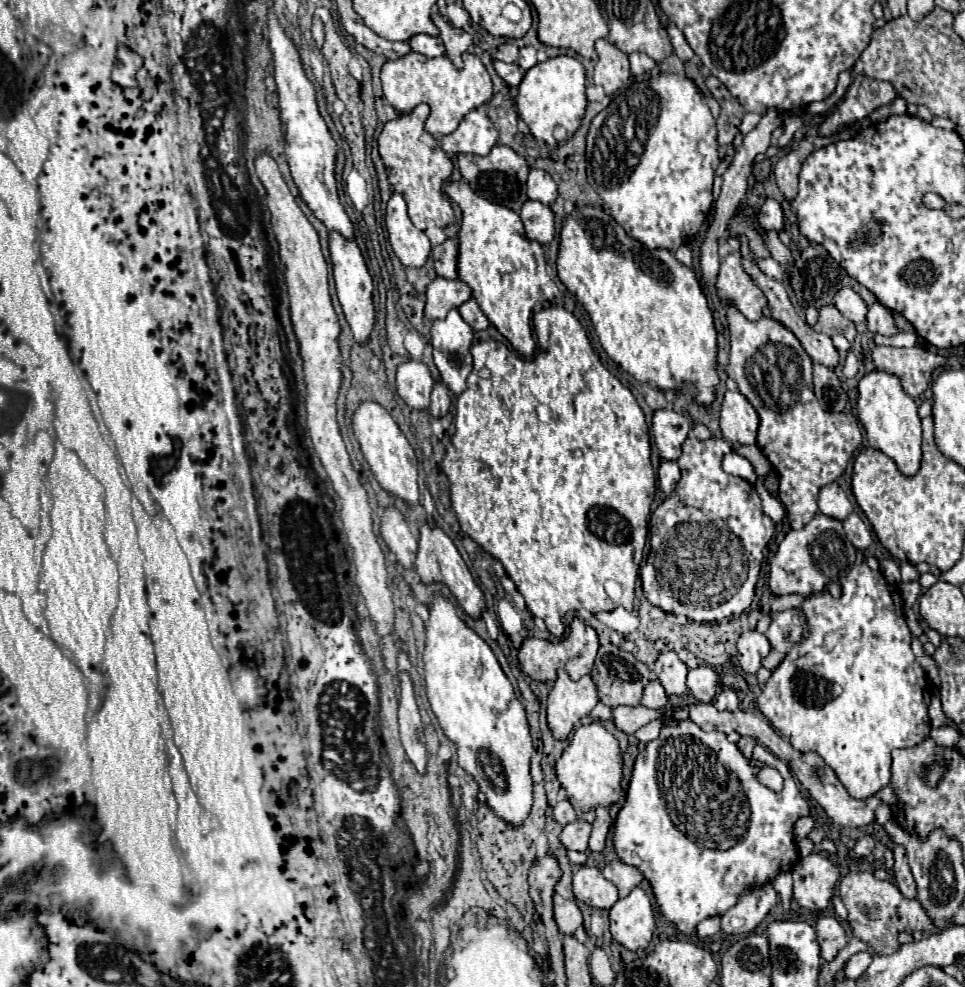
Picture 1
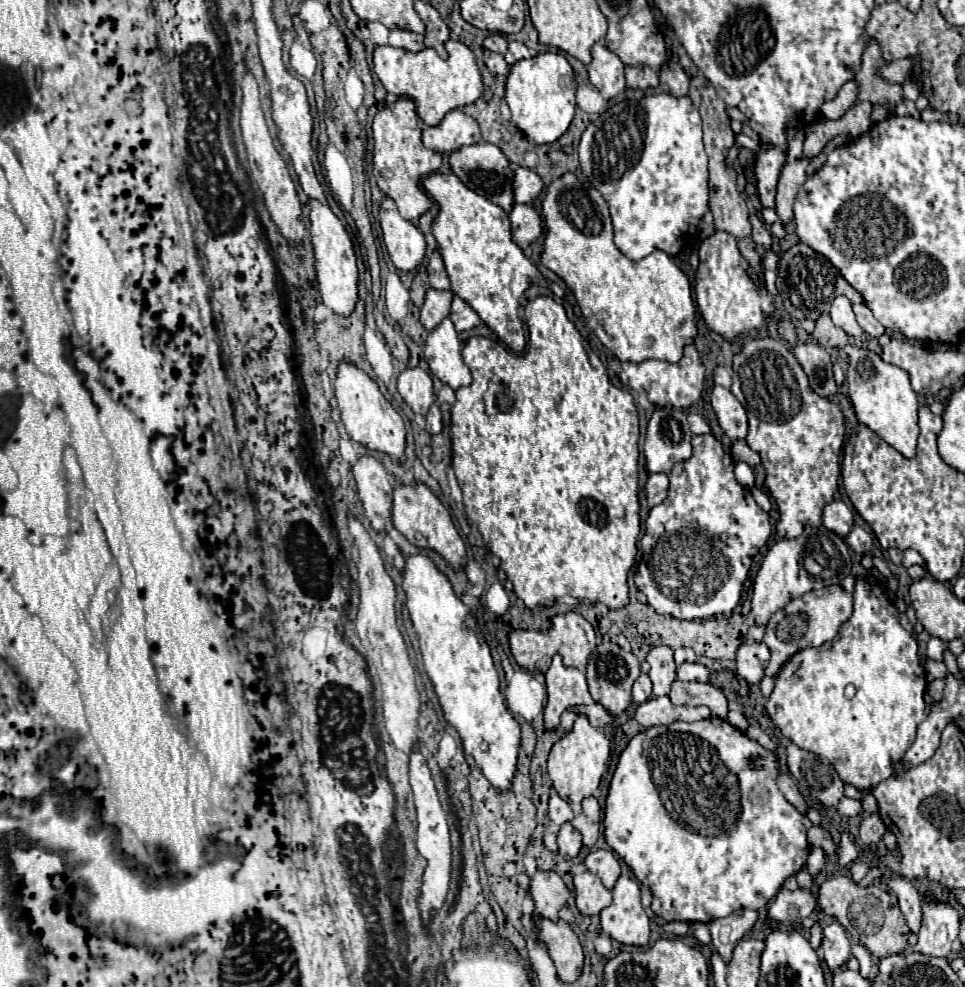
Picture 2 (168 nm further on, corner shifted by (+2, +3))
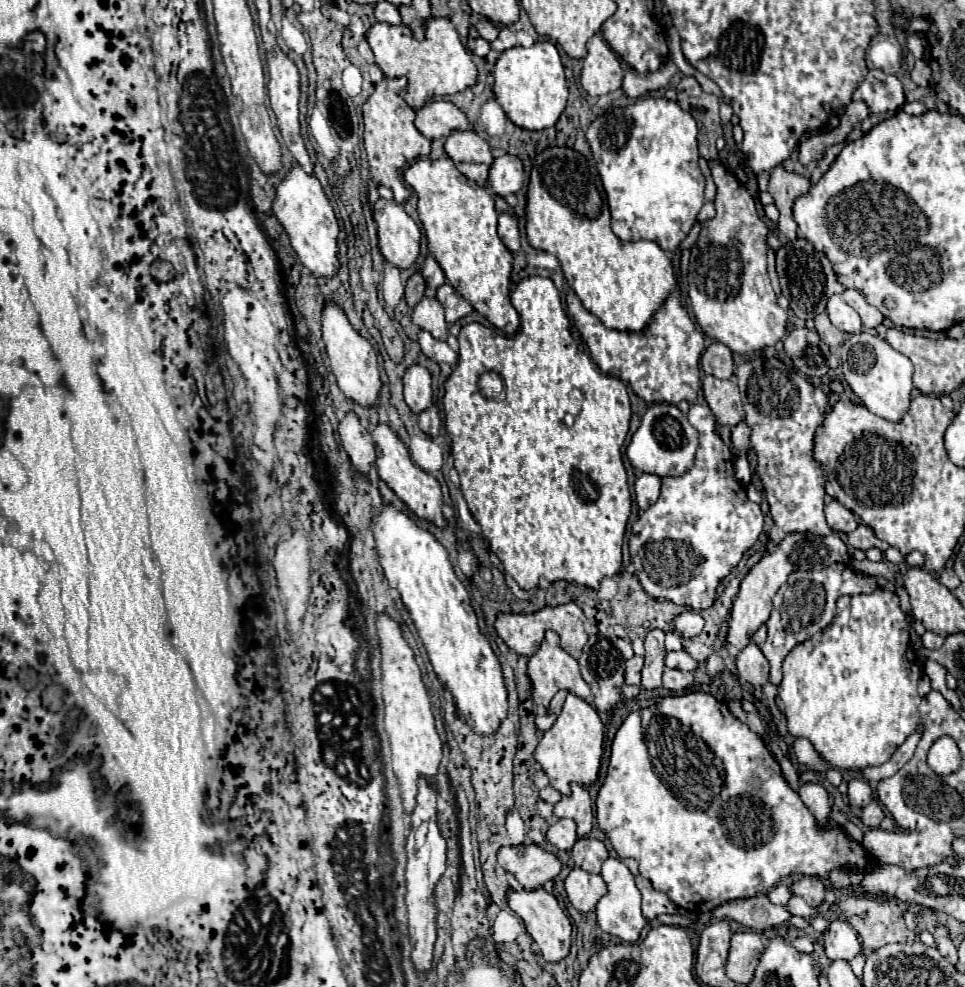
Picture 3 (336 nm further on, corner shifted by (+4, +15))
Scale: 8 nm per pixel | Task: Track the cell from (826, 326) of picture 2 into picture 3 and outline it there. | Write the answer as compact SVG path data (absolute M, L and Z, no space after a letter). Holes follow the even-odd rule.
M820 313L814 317L814 323L816 323L816 331L820 335L820 339L828 345L828 347L840 347L844 341L846 341L846 335L840 333L828 319L826 313Z

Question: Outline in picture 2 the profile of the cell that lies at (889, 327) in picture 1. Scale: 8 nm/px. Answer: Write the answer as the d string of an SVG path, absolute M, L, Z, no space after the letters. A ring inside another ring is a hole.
M864 303L854 305L854 313L856 313L856 319L858 319L860 327L862 327L870 337L880 337L880 335L882 335L882 325L874 319L872 311L870 311Z

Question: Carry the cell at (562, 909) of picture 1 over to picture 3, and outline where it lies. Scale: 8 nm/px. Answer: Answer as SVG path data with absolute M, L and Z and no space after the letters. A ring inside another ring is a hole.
M504 845L498 853L500 865L512 873L524 889L538 889L546 881L552 881L560 869L560 859L542 849L540 845Z

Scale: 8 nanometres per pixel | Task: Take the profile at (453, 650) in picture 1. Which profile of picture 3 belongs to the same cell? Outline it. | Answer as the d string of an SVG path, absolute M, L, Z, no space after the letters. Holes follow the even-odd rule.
M382 503L382 509L372 517L372 533L388 585L400 591L440 683L450 689L466 723L480 735L492 735L508 707L502 667L478 629L468 591L456 577L446 549L430 531L418 527L414 519L390 503Z

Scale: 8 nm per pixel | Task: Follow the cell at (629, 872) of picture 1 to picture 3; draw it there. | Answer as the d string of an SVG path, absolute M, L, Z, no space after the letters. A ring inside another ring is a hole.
M590 837L578 839L570 853L572 853L576 867L580 867L588 873L600 873L600 867L604 863L604 859L608 857L606 845L598 839L590 839Z

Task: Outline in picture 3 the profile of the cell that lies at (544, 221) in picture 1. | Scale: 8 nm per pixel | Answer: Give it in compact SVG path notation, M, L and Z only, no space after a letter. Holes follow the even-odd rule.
M500 215L498 219L498 235L504 241L506 249L512 253L520 251L520 233L518 233L518 223L514 215Z

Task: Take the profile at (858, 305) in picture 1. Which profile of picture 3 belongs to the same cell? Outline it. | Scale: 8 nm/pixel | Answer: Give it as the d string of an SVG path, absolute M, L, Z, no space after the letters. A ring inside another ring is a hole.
M832 295L828 299L826 313L828 313L828 319L832 321L832 325L838 327L842 333L854 335L854 333L862 331L862 323L860 323L858 313L848 303L844 303L840 295Z

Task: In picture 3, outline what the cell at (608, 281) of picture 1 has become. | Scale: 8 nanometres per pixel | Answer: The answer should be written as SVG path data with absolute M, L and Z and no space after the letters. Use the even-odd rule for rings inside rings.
M546 147L532 159L526 239L534 249L558 259L566 283L608 329L642 331L654 311L676 289L672 263L654 241L624 243L612 233L610 209L596 161L576 149Z

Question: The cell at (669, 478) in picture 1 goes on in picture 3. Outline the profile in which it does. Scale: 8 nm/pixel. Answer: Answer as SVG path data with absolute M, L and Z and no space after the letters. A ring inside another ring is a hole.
M642 473L634 483L634 491L636 491L636 505L640 507L640 511L646 511L660 495L660 477Z

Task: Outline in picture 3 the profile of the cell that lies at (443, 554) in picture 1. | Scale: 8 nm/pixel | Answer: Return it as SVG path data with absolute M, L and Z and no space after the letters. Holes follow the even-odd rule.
M376 423L370 435L372 435L372 441L374 441L374 449L376 449L376 469L378 469L380 479L384 479L394 489L394 493L420 519L428 519L428 521L436 523L438 527L444 527L446 519L442 515L442 491L440 491L440 483L436 481L436 477L428 475L418 465L414 465L414 461L410 459L408 449L404 447L404 443L398 439L398 435L388 425Z

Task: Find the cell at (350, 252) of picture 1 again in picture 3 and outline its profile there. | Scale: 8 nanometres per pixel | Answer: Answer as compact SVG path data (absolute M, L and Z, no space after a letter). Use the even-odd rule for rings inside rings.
M298 163L286 173L282 183L276 187L272 211L276 219L282 223L290 237L290 245L294 247L298 259L314 273L322 277L332 277L338 271L336 257L336 237L338 237L338 221L328 203L328 197L314 173L306 173Z

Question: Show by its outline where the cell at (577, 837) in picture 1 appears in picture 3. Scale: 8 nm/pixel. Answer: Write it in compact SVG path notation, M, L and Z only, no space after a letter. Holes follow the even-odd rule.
M556 819L550 823L546 839L562 851L570 851L572 845L576 843L578 835L576 835L576 823L572 819Z

